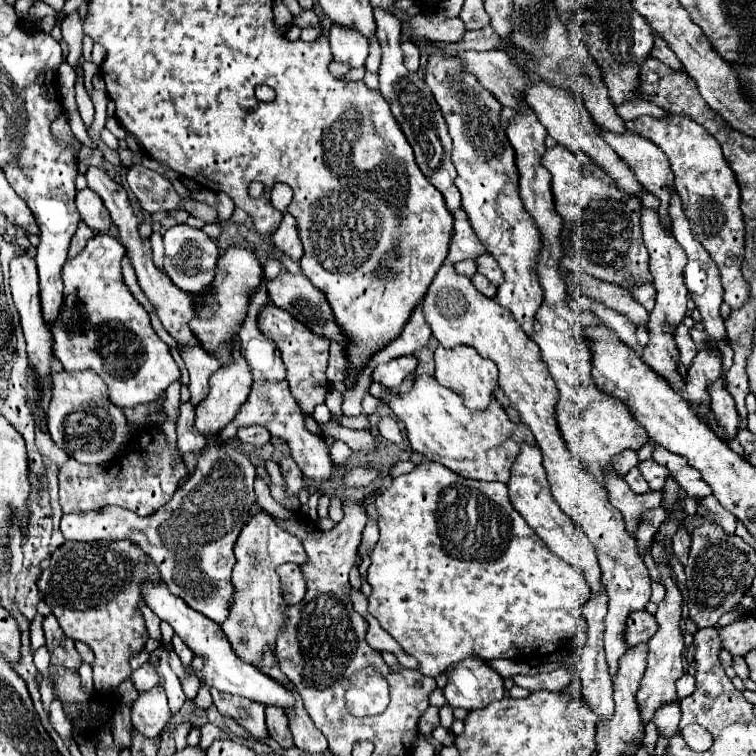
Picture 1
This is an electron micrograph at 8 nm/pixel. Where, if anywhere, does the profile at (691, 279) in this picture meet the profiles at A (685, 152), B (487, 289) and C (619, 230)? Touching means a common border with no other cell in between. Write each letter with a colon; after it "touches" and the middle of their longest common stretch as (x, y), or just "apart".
A: touches (700, 242)
B: apart
C: apart

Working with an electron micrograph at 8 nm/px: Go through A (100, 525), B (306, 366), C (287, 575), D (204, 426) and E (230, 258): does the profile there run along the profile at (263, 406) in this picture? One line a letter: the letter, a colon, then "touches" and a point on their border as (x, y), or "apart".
A: touches (219, 440)
B: touches (282, 362)
C: apart
D: touches (251, 384)
E: touches (247, 308)

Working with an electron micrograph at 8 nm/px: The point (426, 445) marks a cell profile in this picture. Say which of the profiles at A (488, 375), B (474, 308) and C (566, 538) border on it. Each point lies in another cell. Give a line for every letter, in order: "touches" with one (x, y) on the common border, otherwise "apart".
A: touches (461, 396)
B: touches (531, 432)
C: touches (516, 458)

